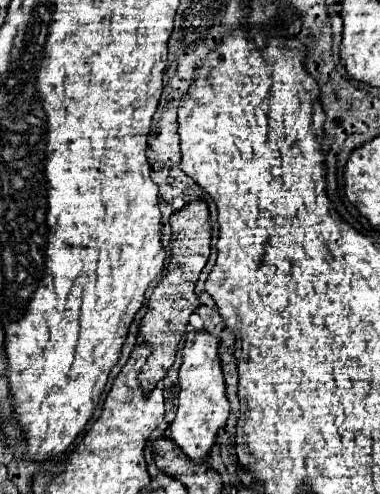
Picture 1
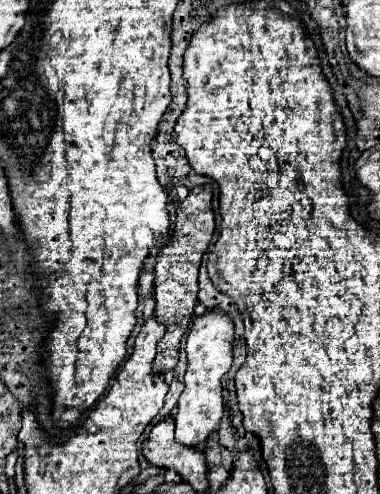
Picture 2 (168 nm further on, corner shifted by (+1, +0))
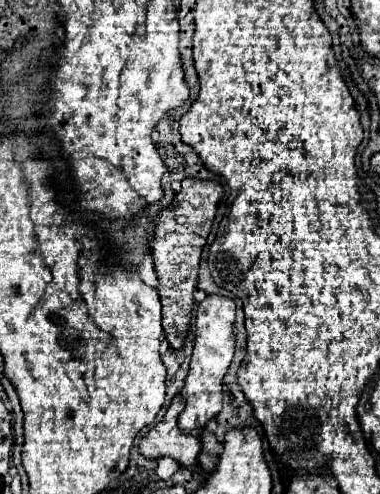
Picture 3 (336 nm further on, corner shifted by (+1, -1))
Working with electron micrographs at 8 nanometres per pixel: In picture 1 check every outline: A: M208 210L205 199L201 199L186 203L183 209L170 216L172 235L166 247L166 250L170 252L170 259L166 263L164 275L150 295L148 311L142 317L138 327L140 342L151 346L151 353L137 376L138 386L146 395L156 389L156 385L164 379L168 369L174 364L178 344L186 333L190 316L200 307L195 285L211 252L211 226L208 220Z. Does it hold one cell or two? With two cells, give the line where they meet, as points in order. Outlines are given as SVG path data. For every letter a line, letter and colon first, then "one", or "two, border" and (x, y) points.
A: one

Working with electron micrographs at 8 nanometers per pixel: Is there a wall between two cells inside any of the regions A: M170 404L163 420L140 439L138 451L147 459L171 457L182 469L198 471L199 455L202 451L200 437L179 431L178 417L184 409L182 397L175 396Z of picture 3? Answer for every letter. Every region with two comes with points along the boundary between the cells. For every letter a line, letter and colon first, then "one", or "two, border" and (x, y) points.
A: one

